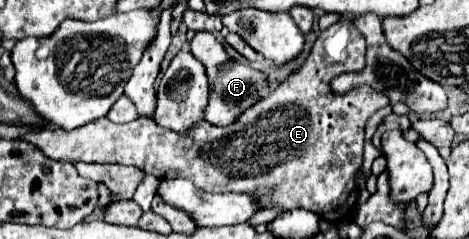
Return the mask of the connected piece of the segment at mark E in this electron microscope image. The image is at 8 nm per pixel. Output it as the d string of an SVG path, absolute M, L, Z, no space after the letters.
M340 19L318 35L306 61L300 65L298 71L290 73L274 91L270 91L268 97L260 99L236 123L228 127L216 127L208 121L198 121L186 133L176 133L172 129L160 127L152 117L138 117L132 123L124 125L112 123L108 117L102 117L72 131L60 127L44 127L40 133L26 135L24 141L40 147L40 151L44 151L44 155L48 155L50 159L70 163L86 161L134 165L150 175L156 175L158 179L190 179L206 193L252 191L254 195L264 195L266 205L278 205L284 207L284 211L302 207L334 223L352 221L356 215L358 197L354 175L362 165L366 121L372 113L388 105L388 97L380 95L378 91L372 91L372 87L362 87L344 95L336 95L330 91L328 83L332 77L344 71L358 71L360 67L364 67L364 51L366 41L360 31L356 31L352 23L348 23L348 19Z

